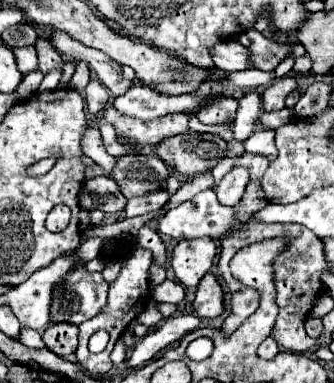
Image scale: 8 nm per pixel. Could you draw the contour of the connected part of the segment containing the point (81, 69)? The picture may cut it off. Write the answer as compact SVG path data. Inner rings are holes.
M78 63L76 65L76 73L74 73L72 81L70 81L70 87L84 97L84 89L86 89L88 81L90 81L90 69L84 63Z

